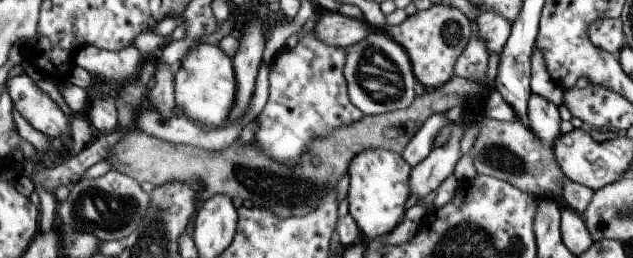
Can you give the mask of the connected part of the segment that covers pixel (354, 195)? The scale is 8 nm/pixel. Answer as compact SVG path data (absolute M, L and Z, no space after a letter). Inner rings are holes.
M368 148L351 157L347 167L347 213L356 222L362 238L368 241L374 238L382 240L387 233L390 233L404 219L404 203L410 196L407 184L410 170L411 167L402 159L401 154L397 154L394 150Z

